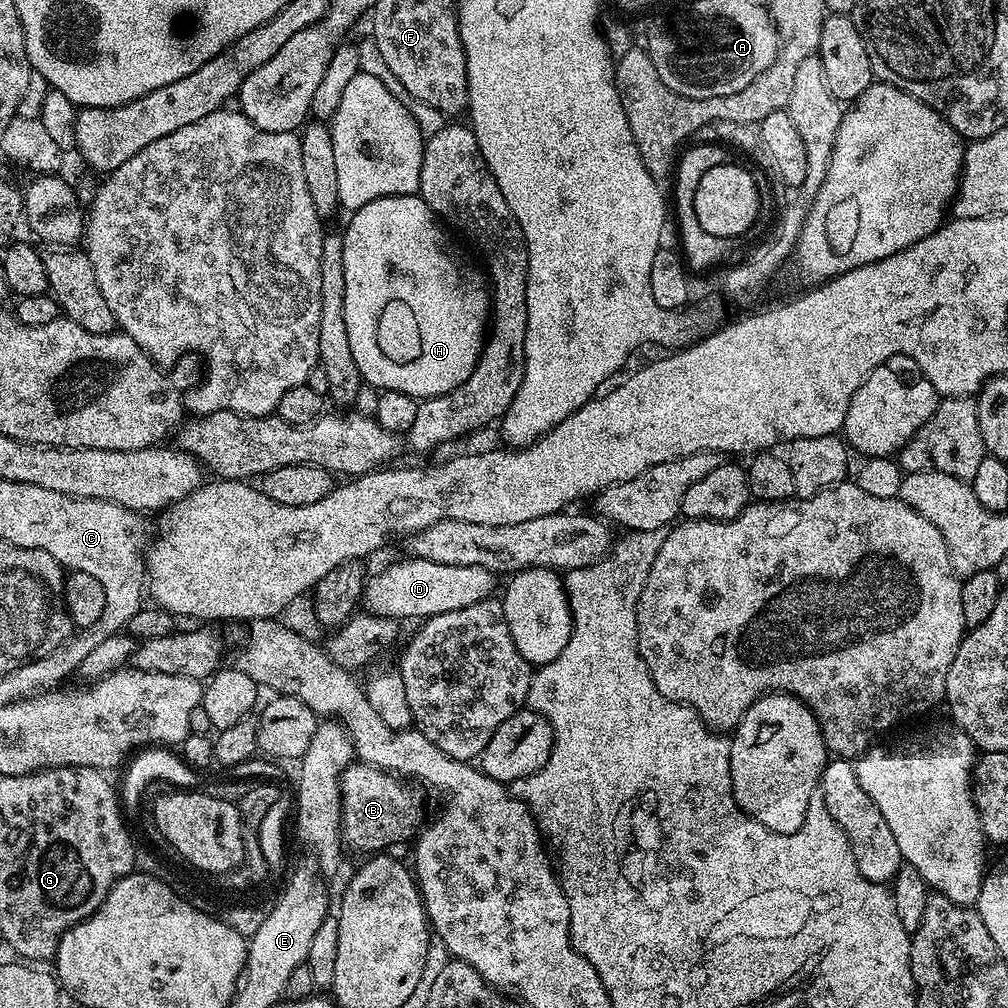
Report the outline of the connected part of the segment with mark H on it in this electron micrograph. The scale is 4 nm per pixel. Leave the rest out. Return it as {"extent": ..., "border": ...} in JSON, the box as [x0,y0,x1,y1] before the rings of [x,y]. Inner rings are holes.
{"extent":[342,195,490,401],"border":[[[419,195],[383,196],[355,209],[351,216],[348,229],[342,232],[346,262],[346,334],[350,337],[354,362],[358,362],[361,381],[377,390],[414,396],[417,401],[429,400],[462,386],[478,362],[490,324],[490,288],[481,269],[456,257],[444,237],[441,221]]]}

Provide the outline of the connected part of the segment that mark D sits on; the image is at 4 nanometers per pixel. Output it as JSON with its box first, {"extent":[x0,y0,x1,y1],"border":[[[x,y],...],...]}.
{"extent":[362,558,497,622],"border":[[[404,558],[401,564],[392,564],[389,568],[381,570],[377,576],[367,577],[362,604],[371,615],[384,616],[387,620],[405,622],[411,616],[427,618],[446,614],[450,610],[462,610],[466,606],[474,606],[479,600],[489,599],[496,588],[497,577],[493,573],[487,572],[482,566],[442,566],[438,562],[429,560],[418,560],[415,558]]]}

